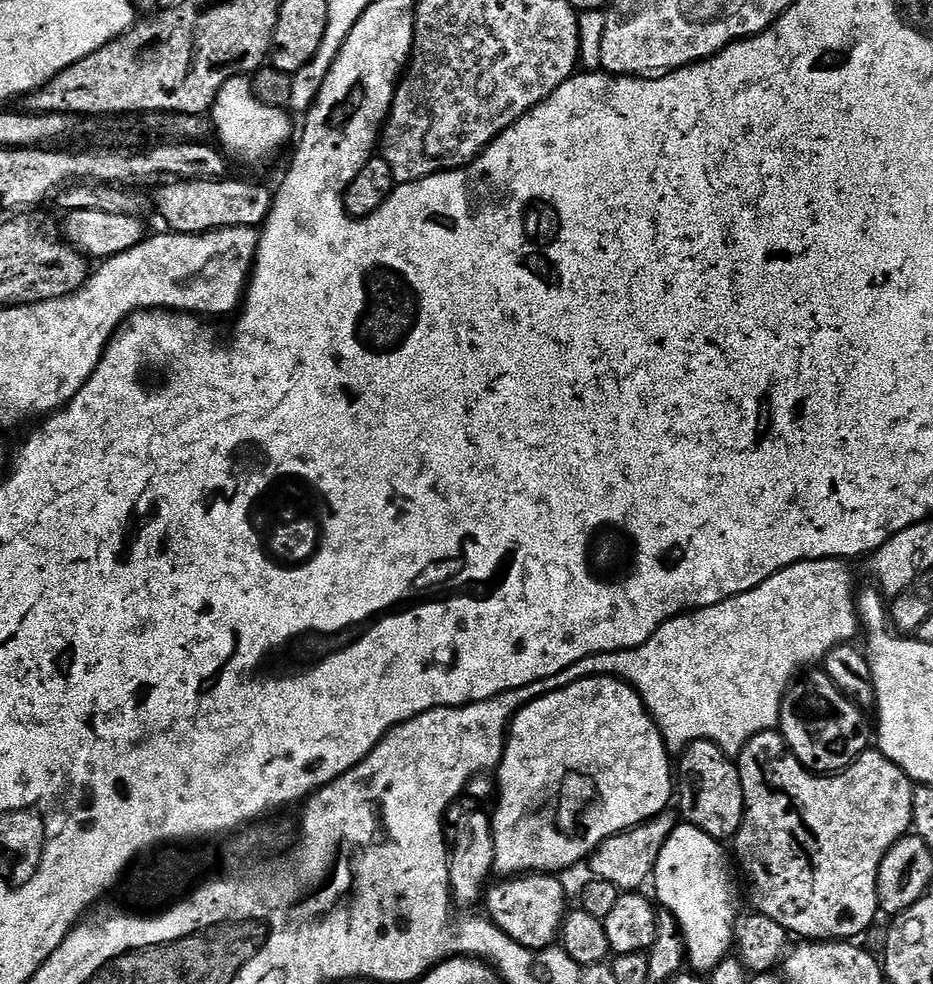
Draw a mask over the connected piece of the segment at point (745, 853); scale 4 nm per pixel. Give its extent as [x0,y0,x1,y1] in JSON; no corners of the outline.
[734,730,914,942]

